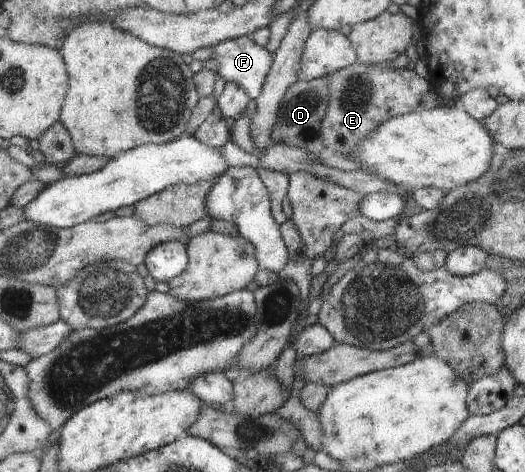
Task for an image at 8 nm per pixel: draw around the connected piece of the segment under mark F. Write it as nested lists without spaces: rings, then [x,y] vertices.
[[[250,36],[221,42],[213,47],[212,52],[212,59],[219,66],[219,76],[226,83],[240,85],[251,99],[257,101],[273,67],[274,54],[256,45]]]

